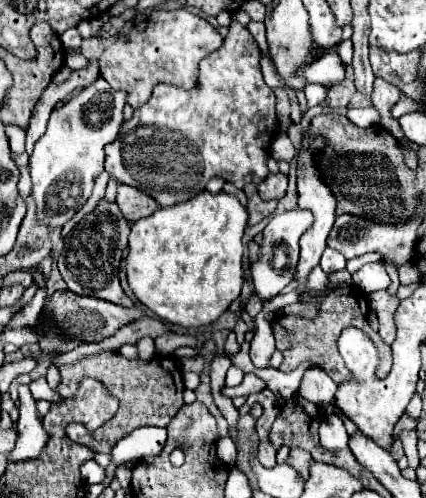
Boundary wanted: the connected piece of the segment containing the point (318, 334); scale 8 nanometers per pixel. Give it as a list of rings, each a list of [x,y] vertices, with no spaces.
[[[348,285],[348,287],[342,287],[342,289],[336,289],[336,291],[328,293],[322,299],[322,309],[320,309],[318,317],[312,319],[312,321],[296,319],[296,317],[290,317],[290,315],[282,315],[282,317],[278,317],[278,319],[272,321],[272,329],[274,329],[274,337],[276,337],[276,347],[284,353],[284,361],[280,365],[280,371],[294,371],[300,363],[316,363],[316,367],[324,369],[338,383],[350,379],[348,367],[346,367],[346,363],[340,357],[336,341],[338,341],[340,333],[346,327],[352,327],[352,325],[358,327],[358,329],[362,329],[374,341],[374,345],[378,349],[378,355],[380,355],[376,377],[378,379],[386,377],[386,373],[392,367],[390,345],[386,345],[380,339],[380,335],[370,329],[370,325],[368,325],[368,295],[362,289],[354,287],[354,285]]]

